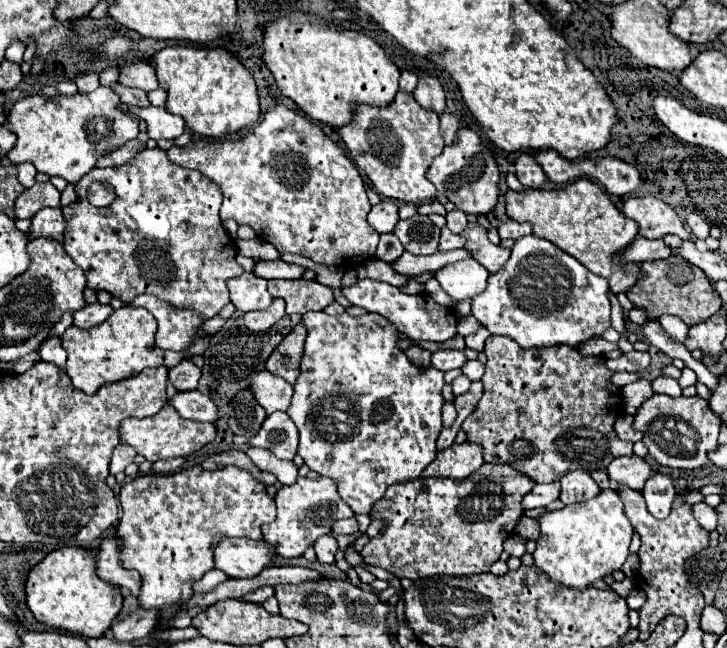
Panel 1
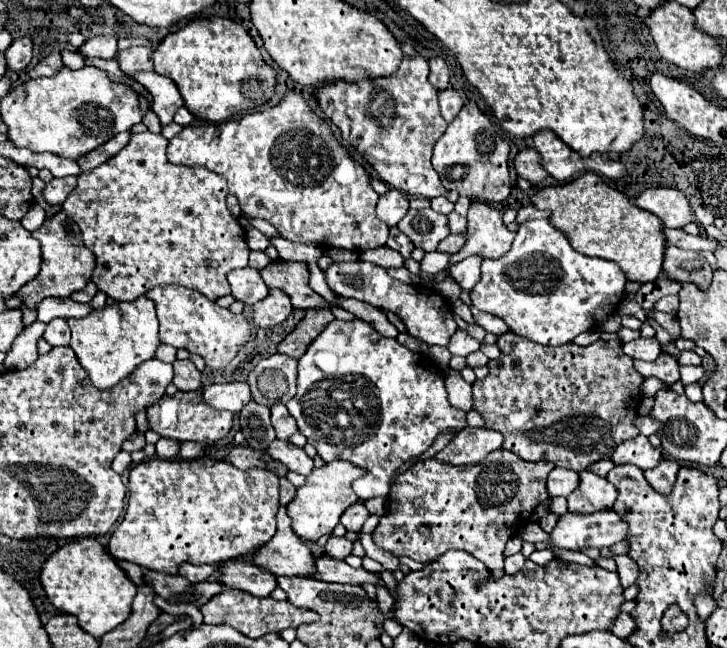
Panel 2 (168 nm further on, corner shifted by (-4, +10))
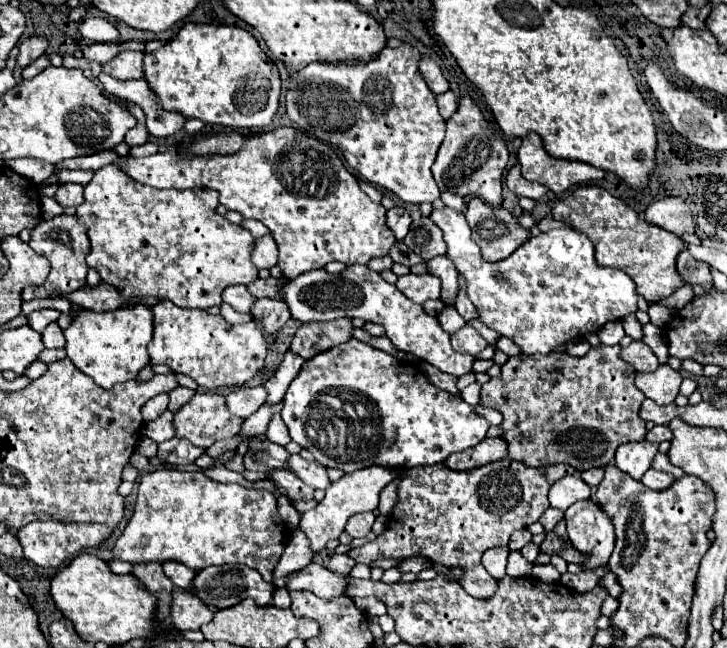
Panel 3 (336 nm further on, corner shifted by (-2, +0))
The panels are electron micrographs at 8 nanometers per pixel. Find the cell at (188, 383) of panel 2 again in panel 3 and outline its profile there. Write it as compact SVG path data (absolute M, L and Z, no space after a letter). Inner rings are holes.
M179 387L177 391L171 391L169 393L169 411L171 413L177 413L193 395L195 395L195 391L185 389L185 387Z

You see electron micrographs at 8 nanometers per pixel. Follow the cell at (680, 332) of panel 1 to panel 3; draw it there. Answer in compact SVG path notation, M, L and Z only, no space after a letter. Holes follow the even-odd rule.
M661 303L651 305L647 313L649 313L649 317L651 317L651 323L653 323L653 325L657 325L659 329L665 329L665 327L669 325L671 317L673 317L673 311L671 311L671 309L667 309L667 307L665 307L665 305L661 305Z

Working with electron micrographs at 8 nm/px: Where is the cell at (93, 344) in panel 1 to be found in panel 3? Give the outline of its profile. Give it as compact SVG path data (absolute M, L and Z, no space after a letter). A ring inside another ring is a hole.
M65 297L45 298L23 301L21 315L27 316L43 308L56 309L73 315L71 325L65 329L67 357L73 361L77 369L89 375L99 387L111 389L115 383L131 381L149 363L147 343L153 337L153 315L145 305L139 303L139 305L119 307L115 311L97 313L89 309L73 311L71 302Z

